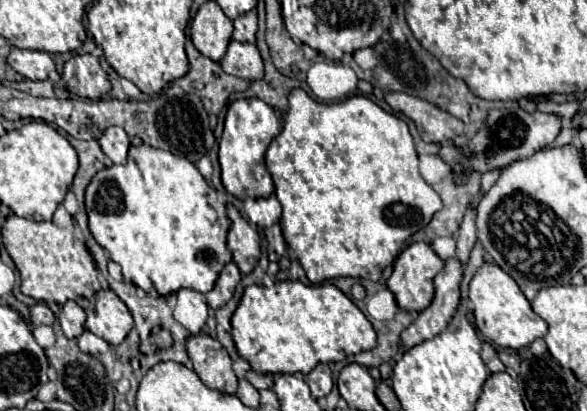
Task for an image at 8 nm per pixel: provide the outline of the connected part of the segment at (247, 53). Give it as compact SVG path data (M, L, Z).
M230 42L226 56L220 60L226 74L244 78L244 80L262 80L264 64L260 52L254 44L246 42Z

